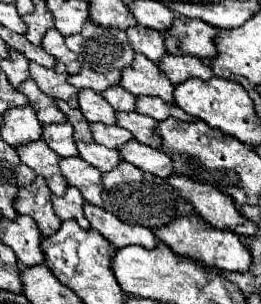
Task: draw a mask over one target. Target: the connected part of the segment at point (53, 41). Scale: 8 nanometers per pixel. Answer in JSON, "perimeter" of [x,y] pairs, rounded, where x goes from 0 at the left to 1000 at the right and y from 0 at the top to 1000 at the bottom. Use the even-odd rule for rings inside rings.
{"perimeter":[[[184,95],[176,115],[161,122],[161,161],[176,174],[192,174],[207,194],[222,194],[230,207],[253,214],[253,234],[261,240],[299,240],[307,234],[307,214],[299,214],[299,194],[284,188],[284,174],[268,174],[245,148],[245,122],[215,102],[215,95]]]}

